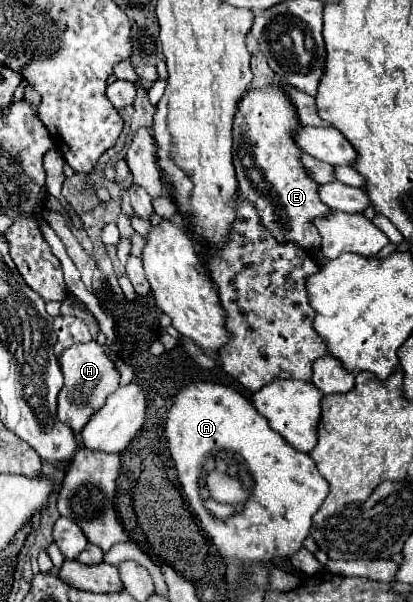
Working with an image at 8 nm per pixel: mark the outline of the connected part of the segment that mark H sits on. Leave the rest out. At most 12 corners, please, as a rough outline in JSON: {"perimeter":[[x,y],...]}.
{"perimeter":[[96,340],[58,358],[58,420],[80,434],[118,388]]}

